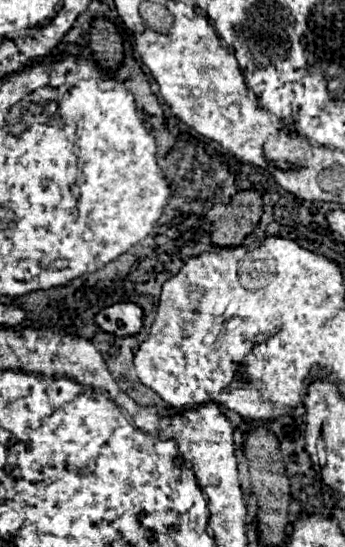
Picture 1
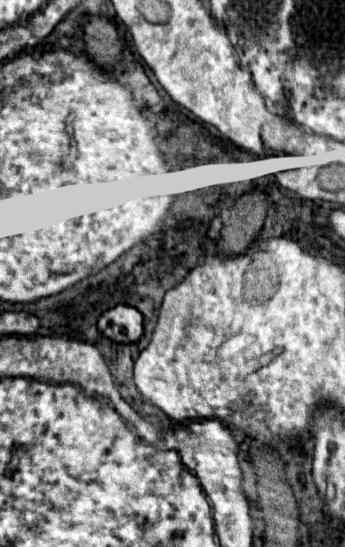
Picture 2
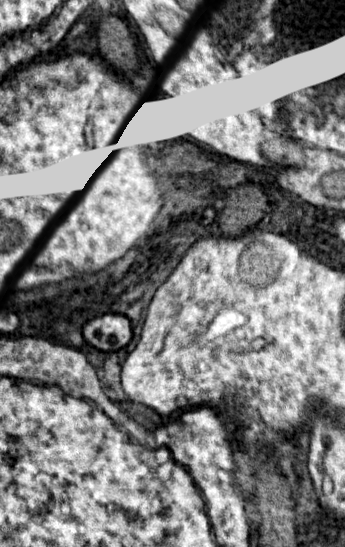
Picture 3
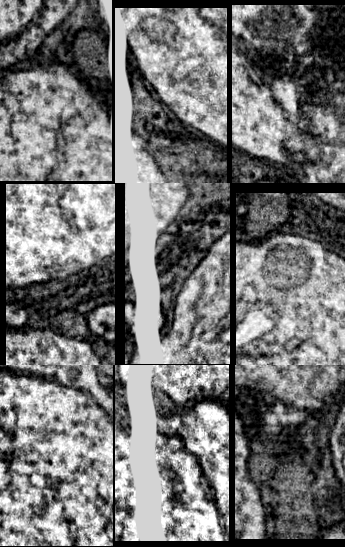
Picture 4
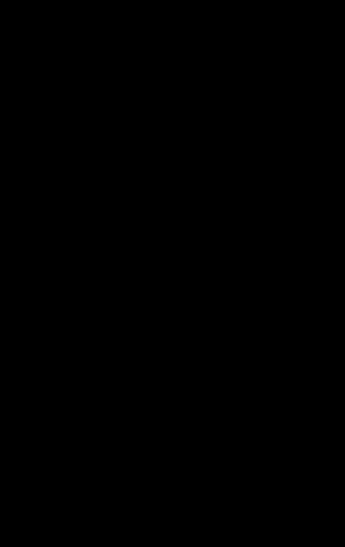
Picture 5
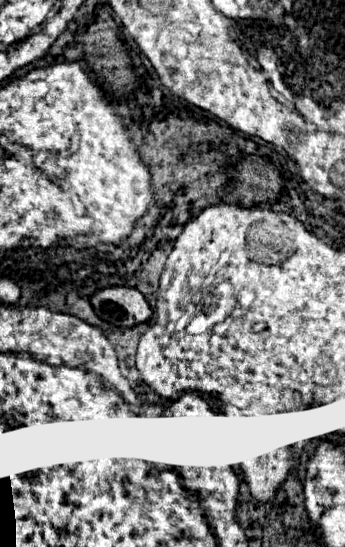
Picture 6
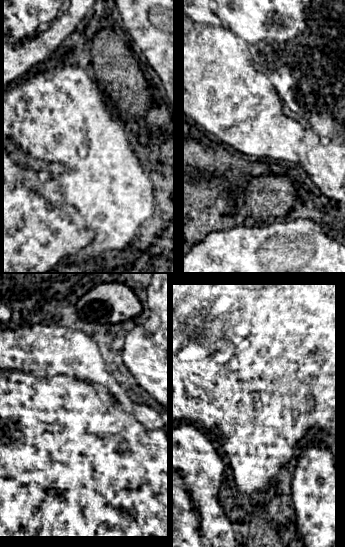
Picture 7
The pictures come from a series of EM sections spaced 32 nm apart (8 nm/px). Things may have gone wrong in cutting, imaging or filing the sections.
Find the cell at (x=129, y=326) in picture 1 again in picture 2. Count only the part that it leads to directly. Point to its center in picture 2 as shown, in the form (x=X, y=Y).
(x=119, y=324)

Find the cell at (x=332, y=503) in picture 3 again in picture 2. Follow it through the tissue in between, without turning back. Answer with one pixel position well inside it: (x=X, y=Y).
(x=344, y=458)

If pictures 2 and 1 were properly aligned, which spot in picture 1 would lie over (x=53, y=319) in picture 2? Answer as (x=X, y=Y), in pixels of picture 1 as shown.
(x=43, y=311)

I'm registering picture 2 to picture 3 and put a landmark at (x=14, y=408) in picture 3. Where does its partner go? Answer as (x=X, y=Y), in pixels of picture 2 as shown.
(x=24, y=411)

